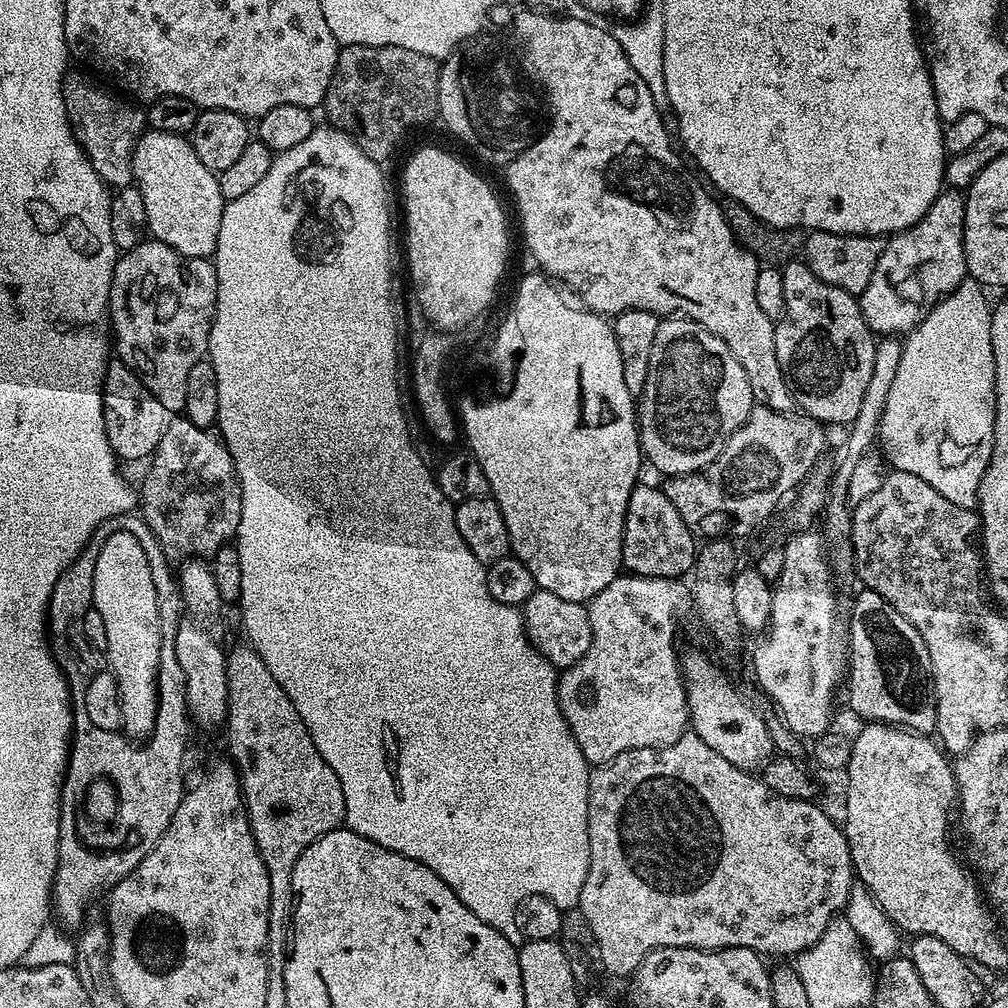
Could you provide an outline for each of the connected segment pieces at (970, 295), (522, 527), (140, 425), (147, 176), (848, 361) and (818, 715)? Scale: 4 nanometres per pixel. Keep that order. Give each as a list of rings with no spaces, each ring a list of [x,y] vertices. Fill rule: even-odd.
[[[965,279],[929,310],[918,327],[907,333],[903,341],[902,362],[898,362],[898,374],[894,374],[894,382],[890,385],[878,437],[879,443],[884,443],[883,459],[892,463],[895,471],[914,474],[922,478],[922,482],[930,482],[930,486],[934,486],[942,498],[950,498],[954,506],[971,509],[977,507],[980,483],[992,457],[996,417],[992,314],[984,292],[985,289],[975,280]]]
[[[536,272],[522,277],[514,293],[514,299],[520,304],[520,328],[528,328],[528,356],[524,356],[524,368],[520,368],[520,384],[516,384],[516,392],[512,392],[512,396],[509,400],[504,400],[504,404],[492,404],[488,408],[462,412],[462,419],[468,424],[462,436],[464,440],[468,440],[467,451],[475,456],[486,474],[492,499],[498,502],[502,510],[511,555],[525,564],[533,575],[537,588],[550,590],[550,594],[558,594],[558,598],[566,598],[566,602],[587,605],[588,601],[606,590],[606,586],[610,586],[610,582],[614,582],[614,578],[622,572],[624,519],[628,513],[630,494],[638,483],[636,475],[640,472],[640,464],[642,465],[638,404],[630,390],[626,390],[626,381],[622,378],[622,354],[618,354],[618,342],[612,333],[611,323],[599,312],[589,312],[583,306],[571,308],[560,297],[561,289],[547,275]]]
[[[119,358],[108,361],[108,369],[104,375],[104,421],[106,422],[106,438],[110,442],[113,452],[121,461],[147,461],[155,452],[162,434],[166,430],[170,414],[146,390],[146,386]]]
[[[145,131],[137,140],[132,155],[132,175],[135,187],[139,188],[142,194],[142,202],[146,202],[146,218],[151,239],[160,240],[183,256],[208,258],[215,253],[218,226],[222,226],[222,214],[226,202],[222,198],[217,173],[202,166],[198,154],[194,154],[194,146],[188,136]]]
[[[797,258],[783,265],[784,317],[776,324],[776,353],[795,407],[825,426],[851,425],[874,370],[877,337],[868,329],[860,301],[822,282]]]
[[[800,530],[797,536],[792,536],[788,540],[788,544],[783,545],[784,561],[782,562],[782,574],[776,579],[772,590],[772,605],[770,606],[770,622],[766,631],[763,633],[760,645],[752,652],[752,672],[756,675],[756,684],[769,696],[770,699],[776,703],[776,708],[779,719],[782,720],[796,736],[801,738],[815,738],[824,735],[829,731],[830,725],[828,724],[832,720],[832,699],[836,696],[836,687],[841,687],[842,681],[846,676],[846,644],[840,636],[836,633],[836,596],[832,593],[832,576],[828,573],[828,560],[824,557],[824,544],[826,540],[819,531],[808,532],[812,530]]]

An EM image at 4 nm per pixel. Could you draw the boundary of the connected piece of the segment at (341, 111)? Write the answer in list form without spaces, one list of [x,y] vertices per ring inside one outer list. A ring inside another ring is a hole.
[[[345,44],[336,53],[334,74],[324,95],[327,123],[348,133],[373,160],[384,159],[411,128],[437,119],[440,64],[402,46]]]

